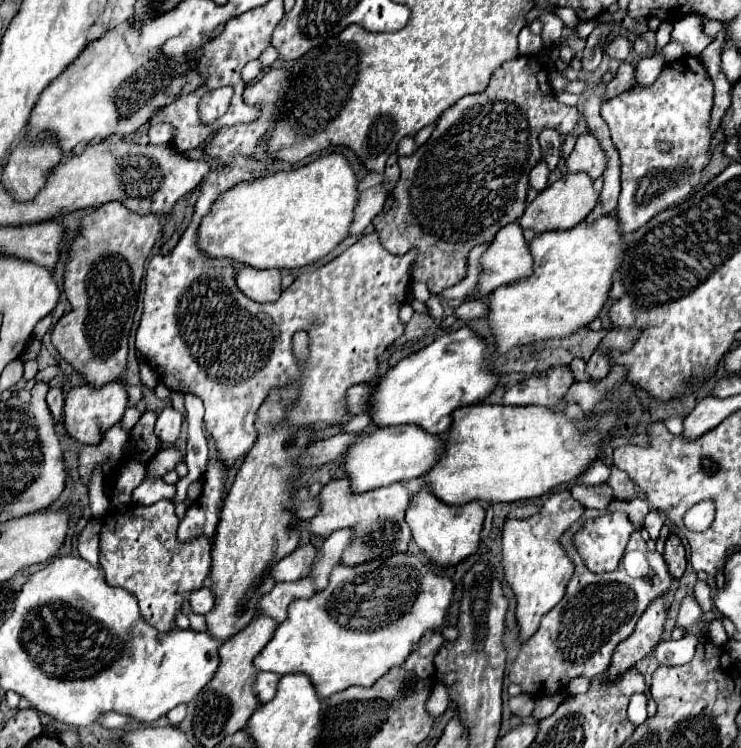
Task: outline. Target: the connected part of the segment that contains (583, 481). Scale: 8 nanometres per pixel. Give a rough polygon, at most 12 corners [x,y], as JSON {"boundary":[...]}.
{"boundary":[[595,459],[573,485],[603,485],[609,467]]}

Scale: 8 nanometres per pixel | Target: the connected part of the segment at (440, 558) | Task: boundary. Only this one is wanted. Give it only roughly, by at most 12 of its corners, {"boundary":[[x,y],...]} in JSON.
{"boundary":[[429,489],[413,495],[407,523],[429,563],[473,555],[485,509],[445,505]]}

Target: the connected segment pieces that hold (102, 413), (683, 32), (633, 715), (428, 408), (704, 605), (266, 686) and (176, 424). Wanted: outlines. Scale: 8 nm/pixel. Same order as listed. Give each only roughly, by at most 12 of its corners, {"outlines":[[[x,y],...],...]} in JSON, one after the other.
{"outlines":[[[73,387],[63,407],[65,431],[99,445],[121,421],[127,391]],[[687,15],[673,27],[673,39],[685,55],[699,53],[715,41],[703,33],[701,17]],[[635,693],[629,703],[629,721],[641,725],[647,719],[649,693]],[[463,327],[407,355],[371,387],[379,427],[449,431],[497,373]],[[697,580],[693,595],[703,613],[711,611],[711,591]],[[257,673],[253,685],[261,703],[275,697],[279,679],[275,673]],[[163,409],[155,423],[159,441],[173,445],[181,431],[181,413]]]}

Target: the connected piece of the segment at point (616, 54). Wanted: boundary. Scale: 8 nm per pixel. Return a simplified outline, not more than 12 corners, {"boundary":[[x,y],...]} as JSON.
{"boundary":[[625,37],[607,43],[607,55],[625,61],[631,43]]}

